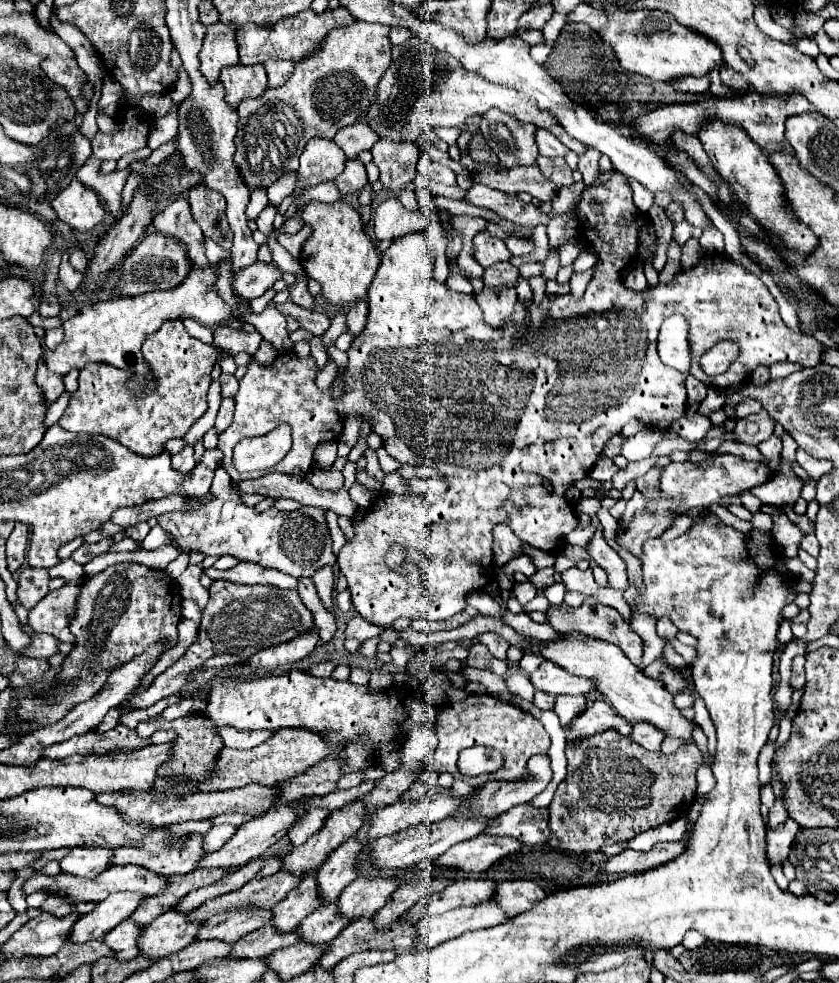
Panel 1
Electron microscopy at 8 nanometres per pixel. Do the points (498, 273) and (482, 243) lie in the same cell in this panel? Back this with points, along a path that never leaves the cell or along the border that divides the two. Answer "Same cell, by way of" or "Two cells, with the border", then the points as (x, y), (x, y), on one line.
Two cells, with the border (484, 269), (488, 268), (489, 266), (493, 266), (493, 264), (499, 262), (511, 261)

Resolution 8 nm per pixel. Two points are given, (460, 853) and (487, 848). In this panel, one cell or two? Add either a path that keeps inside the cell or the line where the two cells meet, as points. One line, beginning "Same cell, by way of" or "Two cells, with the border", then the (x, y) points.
Same cell, by way of (473, 849)

